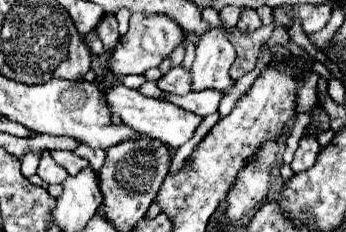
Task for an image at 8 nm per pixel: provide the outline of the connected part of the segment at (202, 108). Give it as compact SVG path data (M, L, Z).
M206 89L206 91L190 91L188 95L174 95L174 93L164 93L166 101L172 101L174 105L192 111L200 117L212 115L218 111L218 103L222 99L222 91L216 89Z

